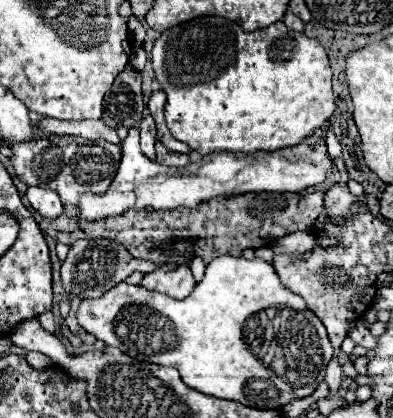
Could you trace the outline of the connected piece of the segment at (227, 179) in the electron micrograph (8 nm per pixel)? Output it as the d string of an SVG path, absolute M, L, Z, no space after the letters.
M132 128L122 140L122 162L116 178L104 194L86 192L80 196L78 214L72 220L104 220L108 216L118 216L128 208L142 210L174 210L180 206L196 208L202 202L216 196L238 196L246 192L300 192L308 186L324 182L332 172L332 160L326 152L326 142L320 134L312 134L302 144L276 150L276 152L256 152L256 154L230 154L230 152L212 152L196 164L184 168L164 166L156 160L150 160L140 150L140 132Z

